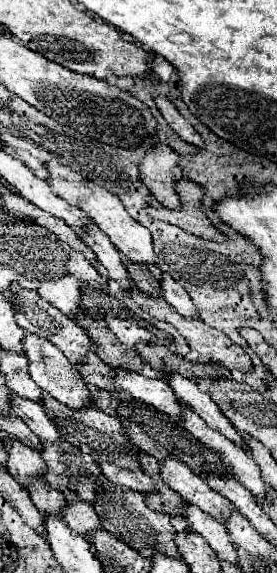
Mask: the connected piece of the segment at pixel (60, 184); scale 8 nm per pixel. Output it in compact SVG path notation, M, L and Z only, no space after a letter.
M48 161L46 163L46 169L48 169L48 177L46 177L46 183L50 185L52 193L58 195L60 199L68 201L70 205L82 209L84 213L88 213L88 217L92 217L92 221L100 227L100 231L104 231L108 235L108 239L112 241L112 245L128 259L132 259L134 263L154 263L156 261L156 253L152 249L152 235L146 227L138 225L130 215L128 211L124 209L122 201L110 193L108 189L104 189L102 185L98 183L92 183L88 179L84 179L80 173L72 171L70 167L66 165L60 165L56 161Z

